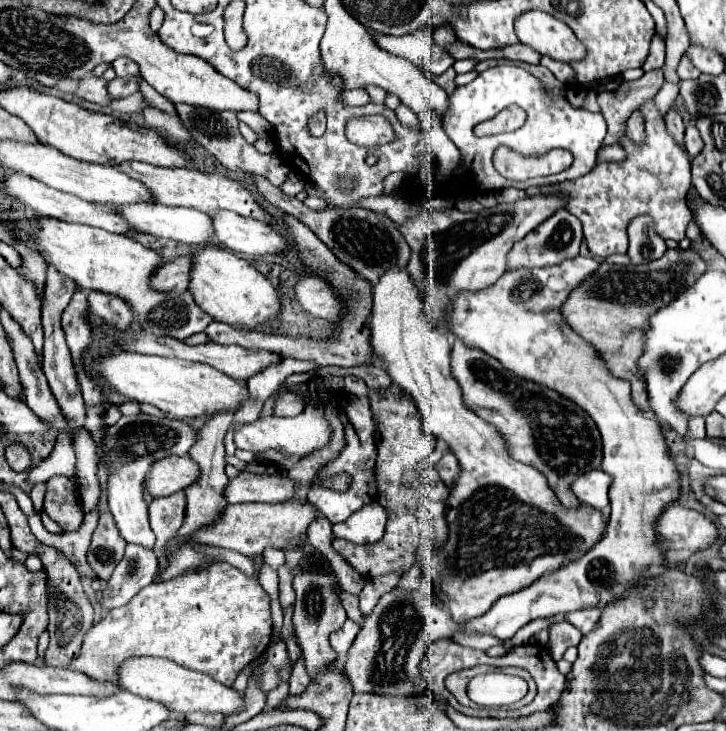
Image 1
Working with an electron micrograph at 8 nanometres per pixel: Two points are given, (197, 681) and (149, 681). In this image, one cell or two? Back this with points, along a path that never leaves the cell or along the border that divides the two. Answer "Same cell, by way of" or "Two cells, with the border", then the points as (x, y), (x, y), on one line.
Same cell, by way of (172, 684)

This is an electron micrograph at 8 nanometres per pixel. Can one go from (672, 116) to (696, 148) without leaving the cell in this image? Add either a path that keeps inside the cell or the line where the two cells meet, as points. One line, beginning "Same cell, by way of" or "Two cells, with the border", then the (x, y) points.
Two cells, with the border (686, 125), (684, 136), (684, 144), (686, 147), (686, 151)

